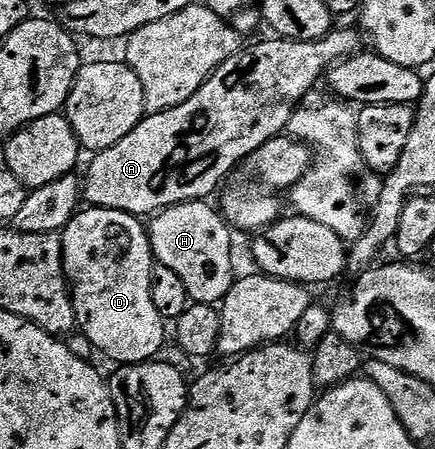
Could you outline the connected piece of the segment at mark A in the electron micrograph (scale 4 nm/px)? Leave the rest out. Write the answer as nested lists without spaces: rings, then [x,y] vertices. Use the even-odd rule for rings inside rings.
[[[336,28],[330,30],[329,35],[320,38],[314,42],[293,42],[290,38],[270,37],[270,42],[257,42],[253,47],[242,48],[237,51],[235,56],[231,56],[228,60],[213,73],[199,88],[199,92],[195,92],[195,96],[191,96],[191,100],[187,100],[183,104],[179,104],[170,110],[164,110],[158,114],[150,114],[143,119],[134,130],[127,132],[127,136],[123,136],[123,140],[119,140],[119,144],[115,144],[106,150],[96,151],[92,155],[93,163],[89,166],[89,171],[83,174],[83,198],[90,207],[98,210],[118,210],[119,212],[127,212],[138,216],[156,215],[158,212],[166,210],[169,206],[177,206],[180,202],[192,202],[194,200],[205,200],[210,196],[218,193],[217,185],[232,172],[233,169],[240,167],[247,156],[251,156],[251,152],[255,152],[255,148],[259,148],[263,144],[267,144],[267,140],[272,138],[280,138],[288,131],[291,116],[297,111],[297,107],[301,105],[303,99],[307,95],[314,93],[317,81],[324,79],[328,71],[332,70],[338,62],[344,62],[346,58],[354,58],[355,55],[362,53],[361,38],[363,42],[363,34],[360,29],[356,30],[338,30]]]

